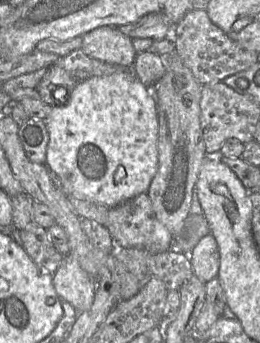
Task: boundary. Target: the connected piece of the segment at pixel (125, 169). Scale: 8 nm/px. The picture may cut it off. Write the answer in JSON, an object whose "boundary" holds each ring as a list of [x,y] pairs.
{"boundary":[[[133,70],[84,80],[72,90],[64,105],[52,106],[50,115],[43,121],[49,133],[46,166],[59,176],[67,193],[113,207],[148,192],[159,162],[157,102]]]}

